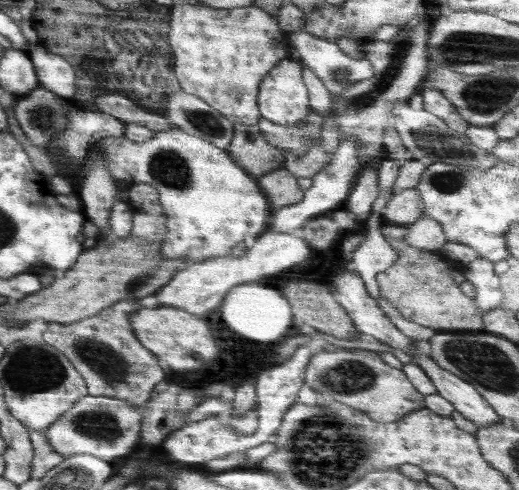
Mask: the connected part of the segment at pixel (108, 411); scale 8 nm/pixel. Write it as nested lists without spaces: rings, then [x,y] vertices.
[[[88,395],[63,413],[44,433],[51,448],[64,459],[83,453],[111,463],[115,458],[127,457],[135,450],[140,427],[141,407],[118,399]]]

